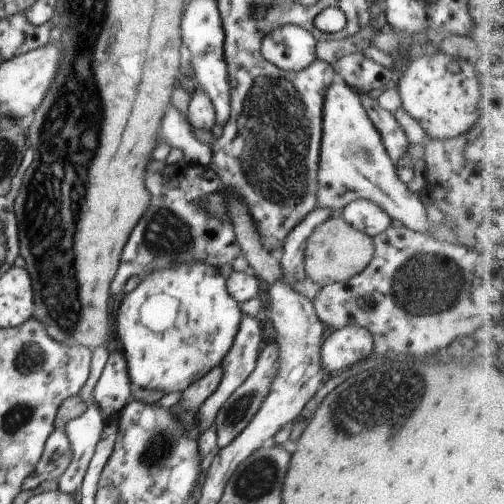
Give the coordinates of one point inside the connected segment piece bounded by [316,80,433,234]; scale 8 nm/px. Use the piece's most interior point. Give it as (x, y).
(353, 164)

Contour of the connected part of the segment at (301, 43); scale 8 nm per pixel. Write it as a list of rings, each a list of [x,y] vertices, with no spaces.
[[[296,24],[272,30],[264,37],[261,46],[262,56],[288,72],[298,72],[308,68],[317,59],[314,36]]]

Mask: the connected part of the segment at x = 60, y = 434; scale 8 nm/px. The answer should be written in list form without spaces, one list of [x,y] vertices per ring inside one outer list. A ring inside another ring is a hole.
[[[54,429],[46,440],[42,456],[34,472],[26,477],[21,490],[34,490],[46,481],[58,482],[70,466],[72,459],[73,452],[65,430]]]

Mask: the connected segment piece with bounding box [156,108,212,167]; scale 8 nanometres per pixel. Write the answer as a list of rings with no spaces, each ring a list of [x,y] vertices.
[[[170,108],[164,116],[162,132],[158,134],[158,144],[168,144],[168,149],[180,149],[183,162],[206,167],[212,160],[211,147],[202,144],[189,125],[187,116],[177,108]]]

